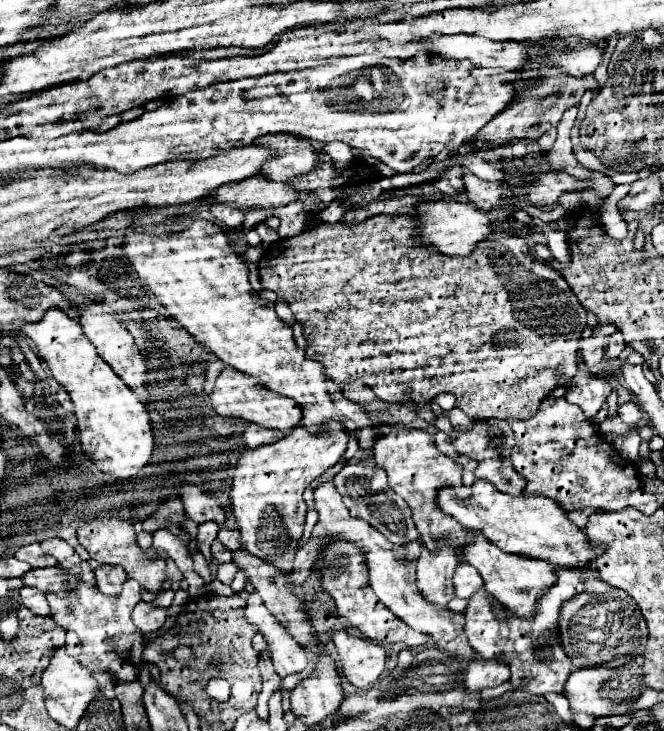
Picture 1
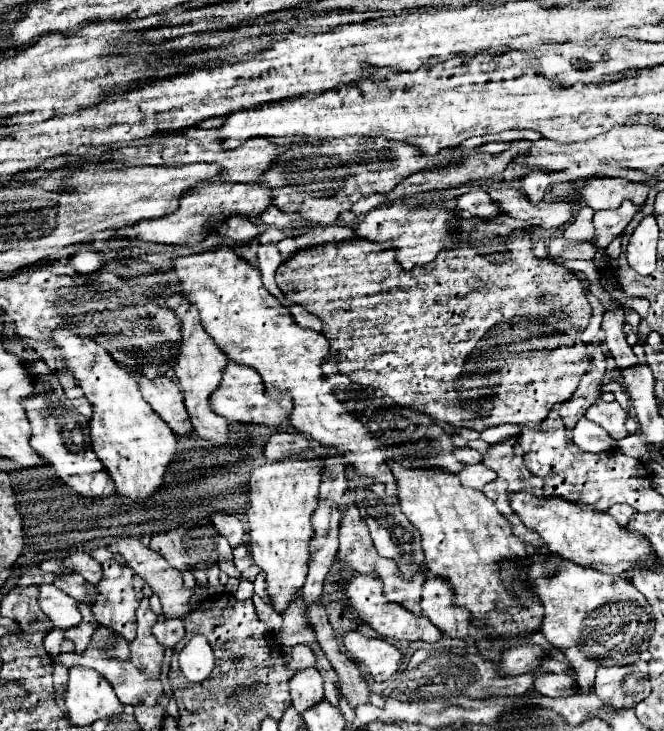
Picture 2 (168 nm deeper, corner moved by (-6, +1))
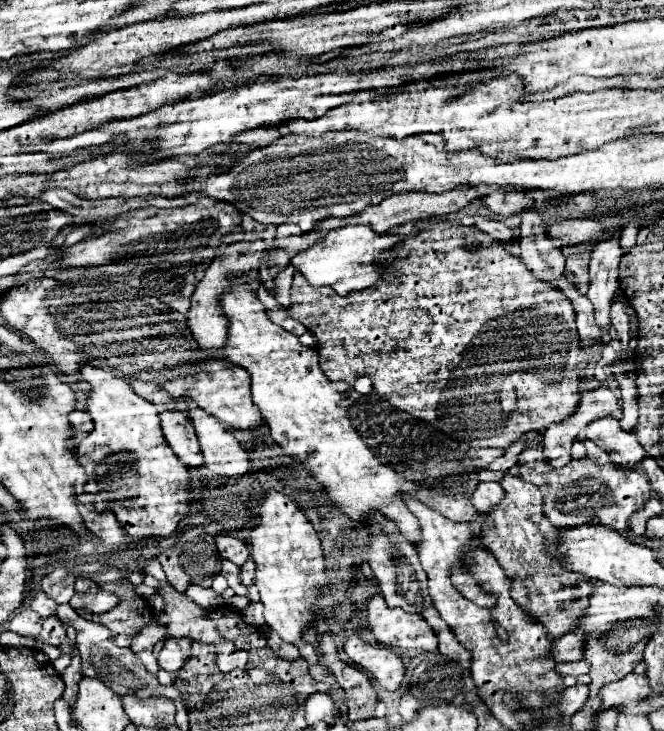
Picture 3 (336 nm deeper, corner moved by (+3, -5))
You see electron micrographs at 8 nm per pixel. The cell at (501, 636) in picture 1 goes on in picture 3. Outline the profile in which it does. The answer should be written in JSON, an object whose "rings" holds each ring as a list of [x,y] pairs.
{"rings":[[[574,685],[574,687],[568,687],[562,695],[558,695],[554,707],[562,715],[574,715],[576,711],[582,709],[586,699],[588,699],[588,685]]]}

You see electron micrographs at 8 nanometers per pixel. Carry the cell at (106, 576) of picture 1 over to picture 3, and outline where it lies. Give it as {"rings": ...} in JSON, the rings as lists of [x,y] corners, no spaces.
{"rings":[[[128,577],[110,583],[98,583],[98,589],[118,595],[118,605],[100,615],[84,615],[84,619],[108,627],[114,643],[118,647],[128,647],[134,631],[152,621],[152,607],[134,591],[134,585]]]}

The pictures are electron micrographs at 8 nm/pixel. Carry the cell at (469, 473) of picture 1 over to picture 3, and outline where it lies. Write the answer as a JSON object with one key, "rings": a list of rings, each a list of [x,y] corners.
{"rings":[[[478,483],[478,487],[474,489],[470,503],[480,511],[488,511],[488,507],[492,507],[494,503],[498,503],[498,499],[502,499],[502,489],[500,483]]]}

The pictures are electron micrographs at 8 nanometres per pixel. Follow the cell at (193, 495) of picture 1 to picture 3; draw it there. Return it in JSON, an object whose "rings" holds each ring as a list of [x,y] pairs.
{"rings":[[[218,533],[214,537],[214,541],[216,541],[216,547],[218,547],[220,555],[224,559],[230,559],[234,565],[240,567],[248,559],[248,547],[246,547],[244,541],[240,541],[240,539],[236,539],[228,533]]]}

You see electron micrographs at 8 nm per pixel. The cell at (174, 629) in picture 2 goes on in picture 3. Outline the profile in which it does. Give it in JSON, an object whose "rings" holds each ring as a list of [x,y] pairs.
{"rings":[[[170,637],[164,641],[162,651],[158,653],[158,665],[166,671],[176,673],[188,657],[190,657],[190,639]]]}

